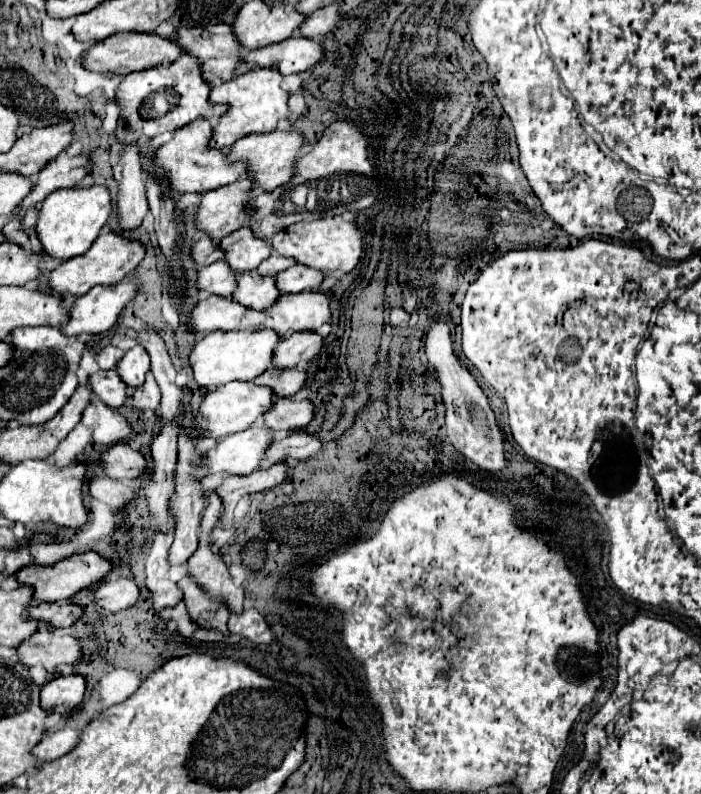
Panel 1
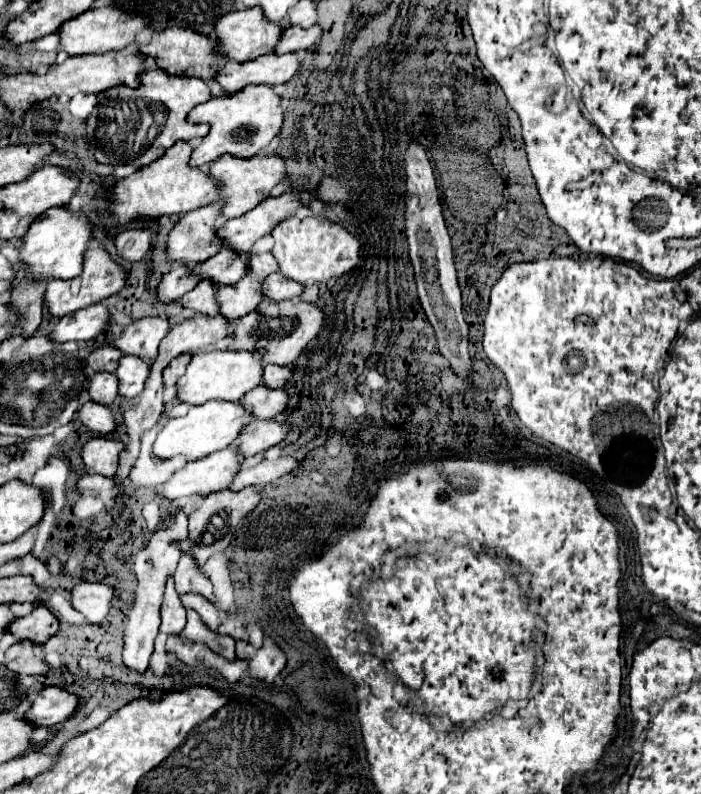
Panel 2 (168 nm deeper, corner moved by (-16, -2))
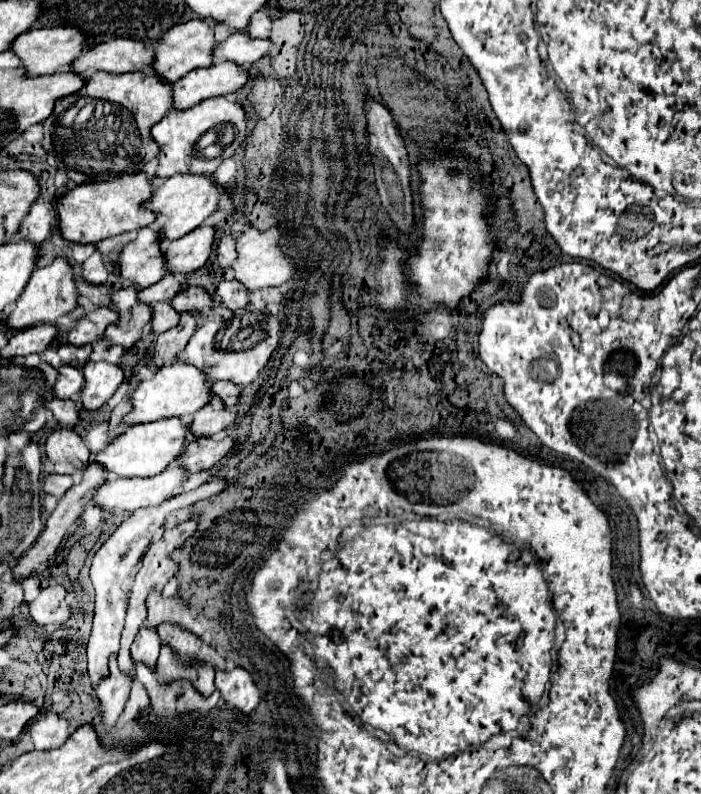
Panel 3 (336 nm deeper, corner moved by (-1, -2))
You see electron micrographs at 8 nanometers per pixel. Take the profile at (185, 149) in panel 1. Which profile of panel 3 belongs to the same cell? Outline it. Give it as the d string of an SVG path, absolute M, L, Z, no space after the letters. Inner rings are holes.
M145 171L137 175L121 175L119 179L99 181L99 183L83 183L75 189L67 191L57 199L59 211L59 229L65 241L69 243L99 243L107 237L115 237L123 231L141 229L155 221L155 211L145 211L141 207L149 195L153 195L153 179Z

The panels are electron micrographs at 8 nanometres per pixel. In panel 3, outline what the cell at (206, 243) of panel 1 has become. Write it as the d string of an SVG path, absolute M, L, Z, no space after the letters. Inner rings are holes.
M127 287L113 293L113 303L117 305L121 319L115 327L107 327L105 345L123 345L125 349L131 349L139 339L141 329L149 325L151 305L141 303L137 293L137 287Z

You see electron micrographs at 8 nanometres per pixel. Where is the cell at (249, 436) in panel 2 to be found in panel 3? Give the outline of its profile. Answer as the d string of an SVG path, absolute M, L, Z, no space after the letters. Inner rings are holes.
M201 437L197 441L191 441L185 453L179 457L179 465L183 465L189 473L197 473L201 469L211 469L217 465L223 457L227 457L235 447L233 437L225 439L213 439L213 437Z

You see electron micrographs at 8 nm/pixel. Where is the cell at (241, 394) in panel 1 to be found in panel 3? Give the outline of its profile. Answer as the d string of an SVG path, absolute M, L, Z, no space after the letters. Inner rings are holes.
M181 417L161 419L157 423L141 423L137 427L129 427L111 445L107 445L103 451L95 453L95 461L119 477L157 475L157 473L165 471L169 467L169 463L177 461L177 455L181 455L181 451L185 451L189 435L193 435L189 431L189 423L185 423Z

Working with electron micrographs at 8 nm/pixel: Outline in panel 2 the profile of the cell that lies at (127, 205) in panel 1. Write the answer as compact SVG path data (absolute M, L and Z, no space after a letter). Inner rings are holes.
M140 225L136 229L122 229L116 235L116 251L126 261L136 263L148 253L150 237L152 237L152 233L144 225Z

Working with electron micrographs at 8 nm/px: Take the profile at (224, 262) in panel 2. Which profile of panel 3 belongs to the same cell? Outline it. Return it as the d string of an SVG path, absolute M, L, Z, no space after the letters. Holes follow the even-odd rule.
M165 275L161 281L153 283L153 287L147 287L145 291L139 293L139 299L145 303L157 303L157 301L169 301L173 295L181 293L185 285L183 275Z

